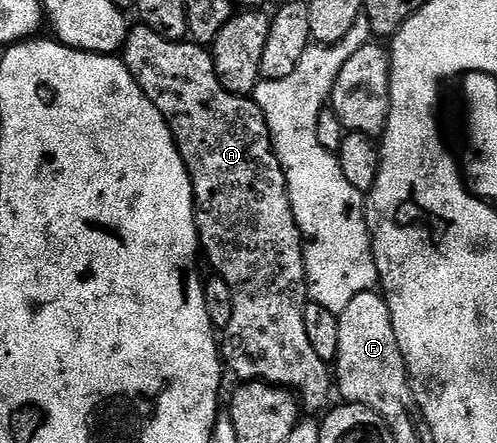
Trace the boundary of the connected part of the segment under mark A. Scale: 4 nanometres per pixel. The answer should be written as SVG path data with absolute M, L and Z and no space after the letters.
M138 24L131 29L130 34L126 37L126 45L120 51L120 57L132 72L134 79L137 80L138 87L144 92L144 96L148 96L148 100L152 100L152 104L156 104L160 116L164 116L164 120L170 125L174 143L178 145L178 151L184 160L192 184L194 223L198 229L198 244L201 253L204 255L205 261L206 258L210 261L210 266L214 269L211 271L217 277L222 278L232 292L232 320L228 320L228 328L220 342L220 353L225 369L229 373L231 370L238 377L238 380L268 382L272 386L285 386L295 391L300 399L300 406L303 411L322 409L322 411L325 411L331 405L332 370L326 361L320 356L316 356L316 348L312 348L312 344L308 340L308 331L304 328L304 308L308 301L308 291L306 289L306 265L304 264L304 252L302 251L302 237L290 207L286 177L282 171L278 153L274 151L274 142L270 138L270 129L264 120L264 112L254 102L253 97L242 97L225 90L224 84L219 80L214 67L213 53L207 47L200 46L193 40L173 42L164 36L160 36L152 28Z

